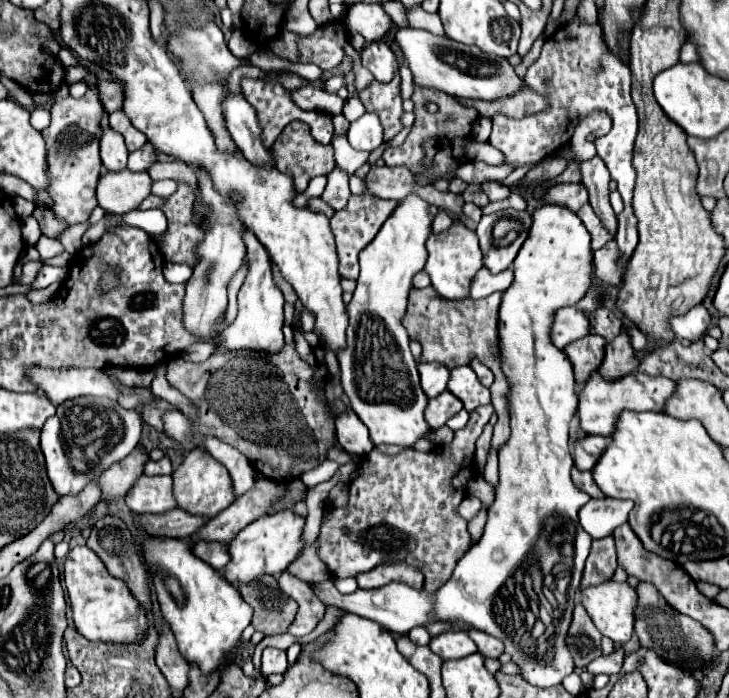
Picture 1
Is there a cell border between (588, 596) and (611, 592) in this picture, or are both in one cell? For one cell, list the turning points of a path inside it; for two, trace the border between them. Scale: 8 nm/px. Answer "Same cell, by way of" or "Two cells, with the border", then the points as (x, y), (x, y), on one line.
Same cell, by way of (601, 596)

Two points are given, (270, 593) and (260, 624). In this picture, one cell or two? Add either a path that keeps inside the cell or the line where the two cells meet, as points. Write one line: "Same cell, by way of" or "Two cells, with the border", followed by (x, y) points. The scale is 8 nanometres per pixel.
Same cell, by way of (274, 611)

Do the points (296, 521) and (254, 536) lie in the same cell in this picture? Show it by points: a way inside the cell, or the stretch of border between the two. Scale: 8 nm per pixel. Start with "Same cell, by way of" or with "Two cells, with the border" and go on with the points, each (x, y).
Same cell, by way of (257, 531)

